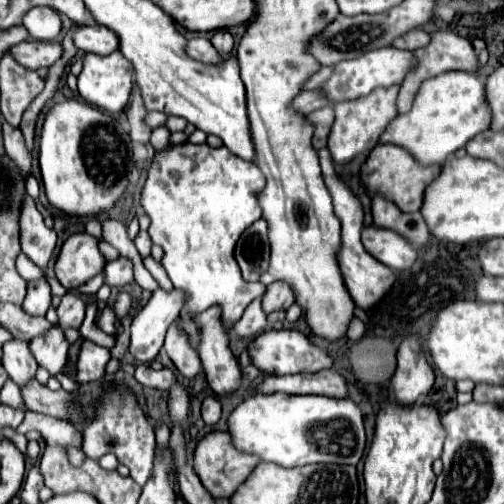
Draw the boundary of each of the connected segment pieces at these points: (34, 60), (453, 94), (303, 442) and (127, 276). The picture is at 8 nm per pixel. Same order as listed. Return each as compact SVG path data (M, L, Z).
M28 39L24 43L14 45L10 53L18 63L22 63L28 69L44 69L44 67L48 69L64 55L64 49L60 41Z
M446 71L438 77L432 77L428 81L422 83L420 91L414 97L412 109L406 115L398 115L382 133L380 141L382 143L394 143L394 145L402 145L404 149L408 149L416 161L424 163L424 165L442 165L446 161L448 155L452 155L454 151L458 151L460 147L464 147L474 135L490 129L490 107L488 101L484 97L484 85L486 81L480 79L474 73L468 71Z
M258 393L248 397L230 413L228 425L240 451L260 455L264 461L272 461L282 467L302 467L310 463L358 465L366 447L364 417L352 399Z
M124 257L106 263L102 273L104 273L104 285L108 285L110 289L124 289L126 285L132 283L132 263Z

